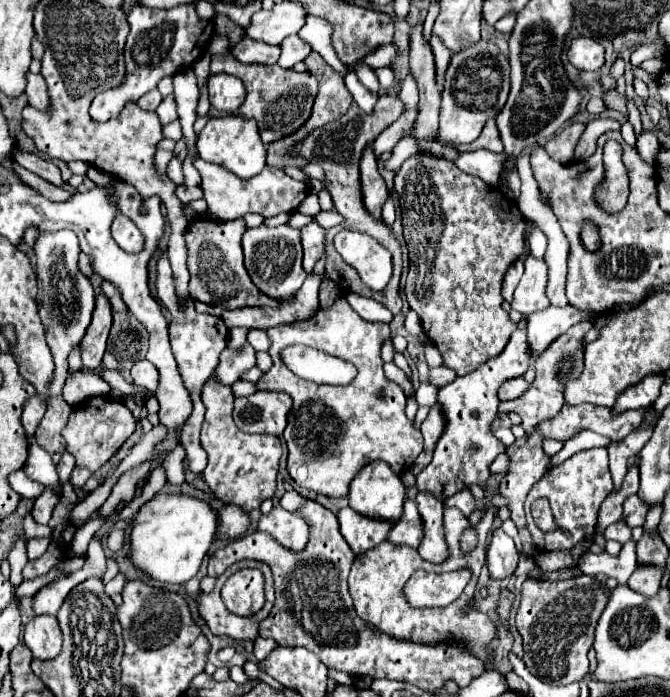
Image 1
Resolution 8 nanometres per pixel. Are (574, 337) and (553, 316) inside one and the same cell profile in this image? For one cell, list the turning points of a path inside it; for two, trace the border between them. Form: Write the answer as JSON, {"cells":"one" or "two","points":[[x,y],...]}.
{"cells":"two","points":[[538,355],[542,354],[553,343],[553,340],[558,339],[570,327],[585,320],[593,320]]}

